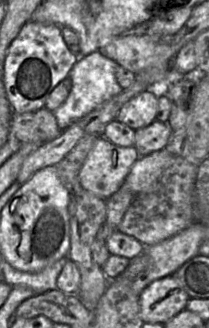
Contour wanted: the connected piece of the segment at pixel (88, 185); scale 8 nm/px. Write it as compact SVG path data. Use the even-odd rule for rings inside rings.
M99 136L80 168L80 184L87 191L107 200L120 189L139 157L134 146L118 146Z

